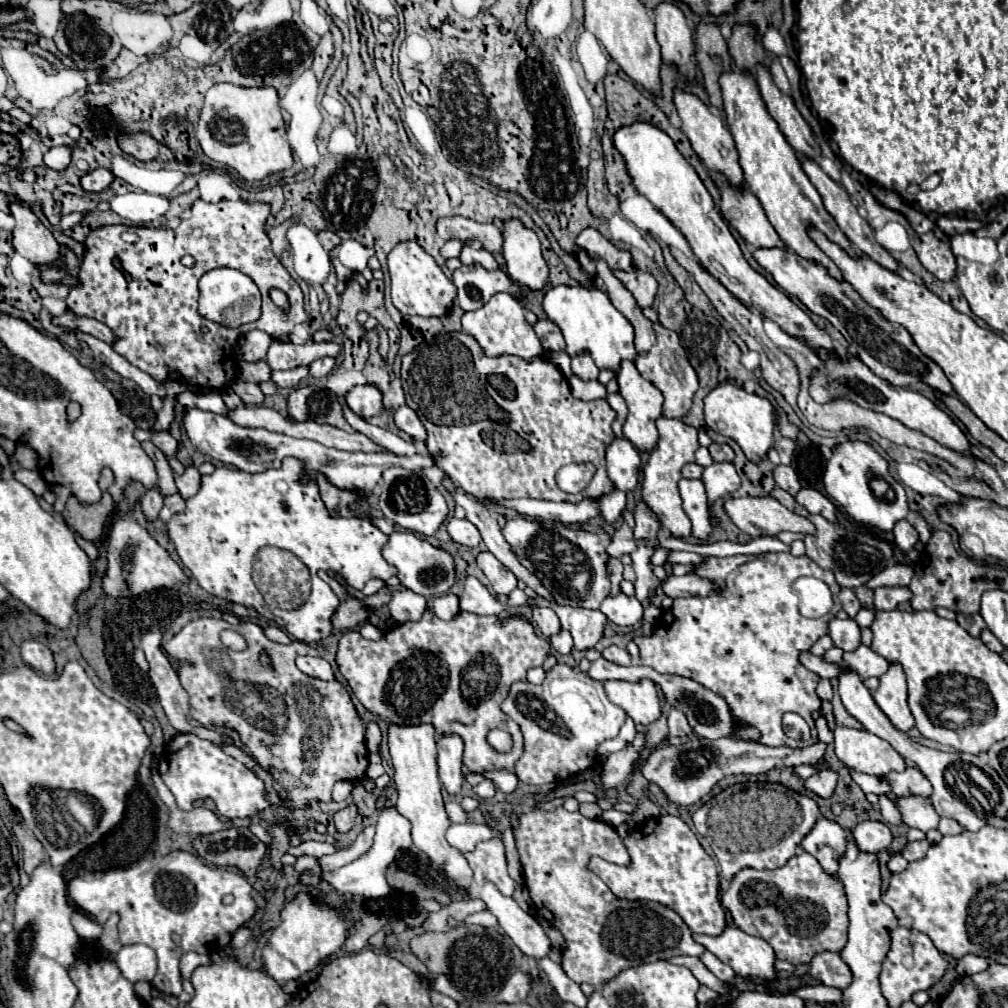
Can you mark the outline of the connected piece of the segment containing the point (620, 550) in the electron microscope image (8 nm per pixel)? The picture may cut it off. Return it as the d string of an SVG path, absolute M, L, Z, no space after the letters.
M624 509L622 511L622 519L624 519L622 527L612 535L612 543L608 545L608 555L610 557L616 557L616 559L620 559L622 555L632 553L636 549L636 541L632 537L634 517L632 517L632 513L628 509Z

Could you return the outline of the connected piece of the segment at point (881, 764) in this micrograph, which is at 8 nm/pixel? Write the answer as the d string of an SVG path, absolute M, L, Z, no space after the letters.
M836 727L834 729L834 749L838 759L844 761L846 767L856 771L884 777L888 771L904 771L904 757L894 751L894 747L872 735L866 729L852 727Z

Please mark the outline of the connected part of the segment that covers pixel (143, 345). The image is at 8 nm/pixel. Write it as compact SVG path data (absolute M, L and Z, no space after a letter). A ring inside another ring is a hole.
M198 199L192 205L192 217L182 219L174 229L126 225L98 227L84 241L88 251L78 271L80 283L70 289L66 303L74 313L106 323L118 337L112 347L152 379L164 381L168 367L176 367L188 383L206 389L228 387L236 379L236 359L232 357L240 335L262 329L274 339L288 339L292 327L308 319L298 283L268 249L270 239L264 231L268 217L270 205L262 201L224 199L218 203L204 203ZM184 255L194 257L194 267L182 265ZM218 267L238 269L254 277L258 287L282 289L290 299L290 309L278 309L270 301L268 291L260 291L262 315L252 323L230 329L202 317L198 313L198 279L206 271ZM204 325L210 329L206 335L200 331Z

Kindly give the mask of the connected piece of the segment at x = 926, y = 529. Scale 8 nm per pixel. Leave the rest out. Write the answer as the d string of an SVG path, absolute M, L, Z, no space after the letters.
M914 511L914 515L916 515L916 525L914 525L914 527L916 527L916 531L920 533L920 541L926 543L926 541L930 539L930 533L932 533L932 531L930 531L930 525L924 521L924 517L920 515L920 511Z

